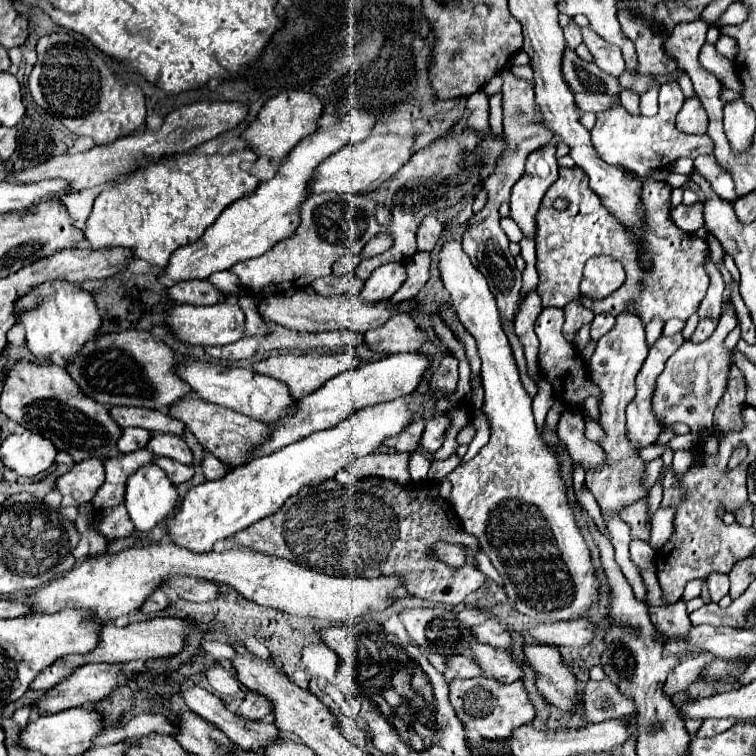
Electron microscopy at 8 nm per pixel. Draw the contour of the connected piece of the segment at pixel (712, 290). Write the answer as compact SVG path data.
M709 255L705 257L705 271L709 271L709 279L711 279L711 285L709 285L709 291L705 295L705 299L701 301L701 307L699 307L699 315L711 314L714 317L718 317L722 310L721 293L725 289L725 283L723 283L723 277L721 273L717 271L713 259L709 259Z

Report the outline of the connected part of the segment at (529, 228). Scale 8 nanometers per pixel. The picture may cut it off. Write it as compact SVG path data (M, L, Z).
M551 143L533 151L527 157L523 177L513 185L511 191L511 219L521 227L523 235L535 239L537 225L535 215L545 191L557 181L559 165Z

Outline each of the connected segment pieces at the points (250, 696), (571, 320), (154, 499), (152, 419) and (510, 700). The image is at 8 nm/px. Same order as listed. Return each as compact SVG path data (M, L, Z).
M247 691L247 697L237 709L237 715L249 721L259 721L269 713L271 713L271 703L263 695L257 695L253 691Z
M567 303L563 307L565 313L565 325L563 325L563 335L565 339L571 343L573 337L577 335L577 331L593 321L593 311L585 309L581 303Z
M155 463L141 467L129 477L125 507L137 531L149 533L175 511L177 503L177 487Z
M113 407L111 409L113 419L119 423L119 427L143 427L147 431L167 431L173 435L183 435L185 425L173 417L169 417L165 411L151 411L151 409L139 409L139 407Z
M489 677L455 679L449 683L449 691L451 703L463 725L467 729L477 729L487 739L509 739L517 727L529 725L535 719L535 705L529 699L523 681L501 683Z

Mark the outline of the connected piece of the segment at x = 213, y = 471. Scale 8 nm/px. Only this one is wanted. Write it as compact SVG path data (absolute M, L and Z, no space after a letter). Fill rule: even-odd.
M205 453L205 459L203 459L201 467L203 467L203 473L205 473L205 477L209 481L219 481L219 479L223 479L229 473L229 469L221 461L217 461L213 455L209 455L209 453Z

